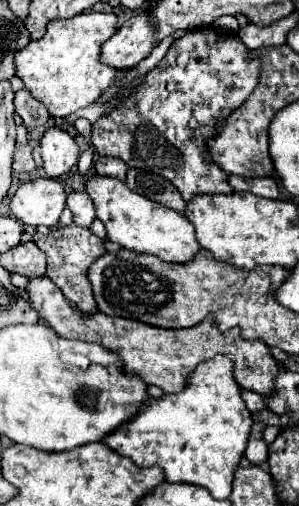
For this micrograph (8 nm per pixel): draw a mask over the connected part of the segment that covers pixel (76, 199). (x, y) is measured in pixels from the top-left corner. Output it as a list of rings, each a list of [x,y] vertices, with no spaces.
[[[72,191],[68,195],[68,199],[66,199],[66,205],[72,211],[74,223],[78,227],[90,227],[90,223],[96,219],[94,205],[92,205],[92,199],[88,197],[88,193],[76,193],[76,191]]]

